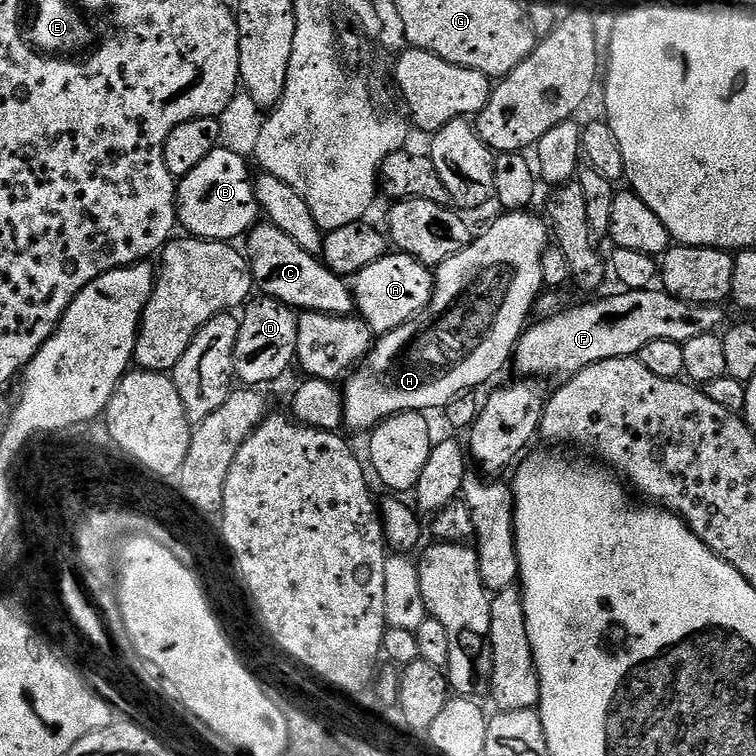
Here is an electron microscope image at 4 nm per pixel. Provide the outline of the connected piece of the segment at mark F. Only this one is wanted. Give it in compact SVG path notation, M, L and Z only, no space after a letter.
M643 288L637 292L620 290L617 293L617 296L604 296L581 308L557 310L551 316L537 319L537 324L529 323L514 353L514 368L516 364L519 375L524 378L575 376L586 366L610 358L636 356L646 342L658 342L658 338L684 345L690 338L716 332L724 320L723 307L686 302L663 290Z

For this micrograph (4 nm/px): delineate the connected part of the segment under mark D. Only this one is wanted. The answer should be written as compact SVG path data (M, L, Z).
M261 295L259 299L253 299L243 309L244 316L239 317L240 329L238 342L234 346L232 370L235 379L244 386L264 386L260 384L278 379L291 364L293 367L296 360L297 313L288 305L272 300L269 296Z

